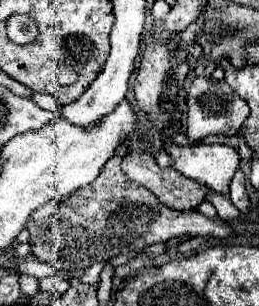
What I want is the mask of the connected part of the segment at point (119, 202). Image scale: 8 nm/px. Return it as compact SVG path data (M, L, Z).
M113 155L91 185L77 189L63 201L45 203L29 217L25 227L31 233L29 245L37 259L49 261L49 265L61 273L71 269L85 269L93 263L109 261L123 251L139 251L147 245L165 243L179 235L227 237L233 231L233 223L211 221L195 209L173 211L165 207L149 189L129 181L119 165L121 155Z

